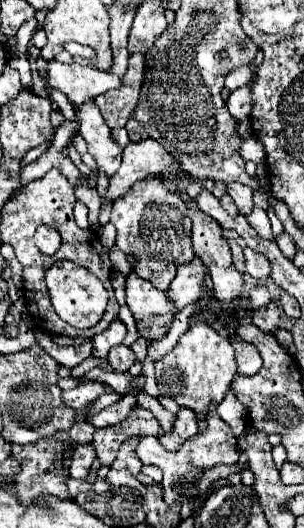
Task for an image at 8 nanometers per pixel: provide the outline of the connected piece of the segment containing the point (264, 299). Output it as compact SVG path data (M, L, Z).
M259 286L259 288L251 288L251 308L259 308L263 304L267 304L271 298L269 298L269 290L265 286Z

